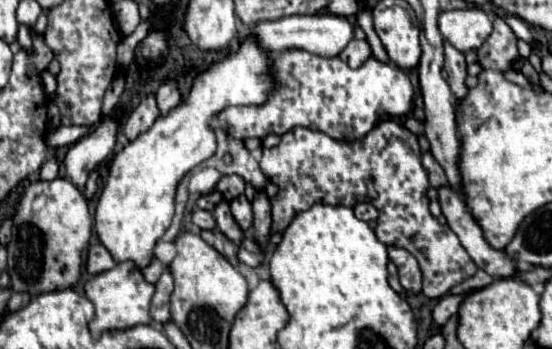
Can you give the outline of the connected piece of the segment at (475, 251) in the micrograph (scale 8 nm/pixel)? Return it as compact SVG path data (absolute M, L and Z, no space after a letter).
M449 184L441 186L437 192L439 192L441 210L443 210L443 216L447 218L449 228L457 234L457 238L461 240L463 248L473 258L473 262L477 262L477 266L483 268L493 278L513 276L517 270L513 260L509 260L505 256L505 252L493 250L485 242L483 232L481 232L479 224L473 220L473 216L469 214L463 196L459 192L455 192Z

